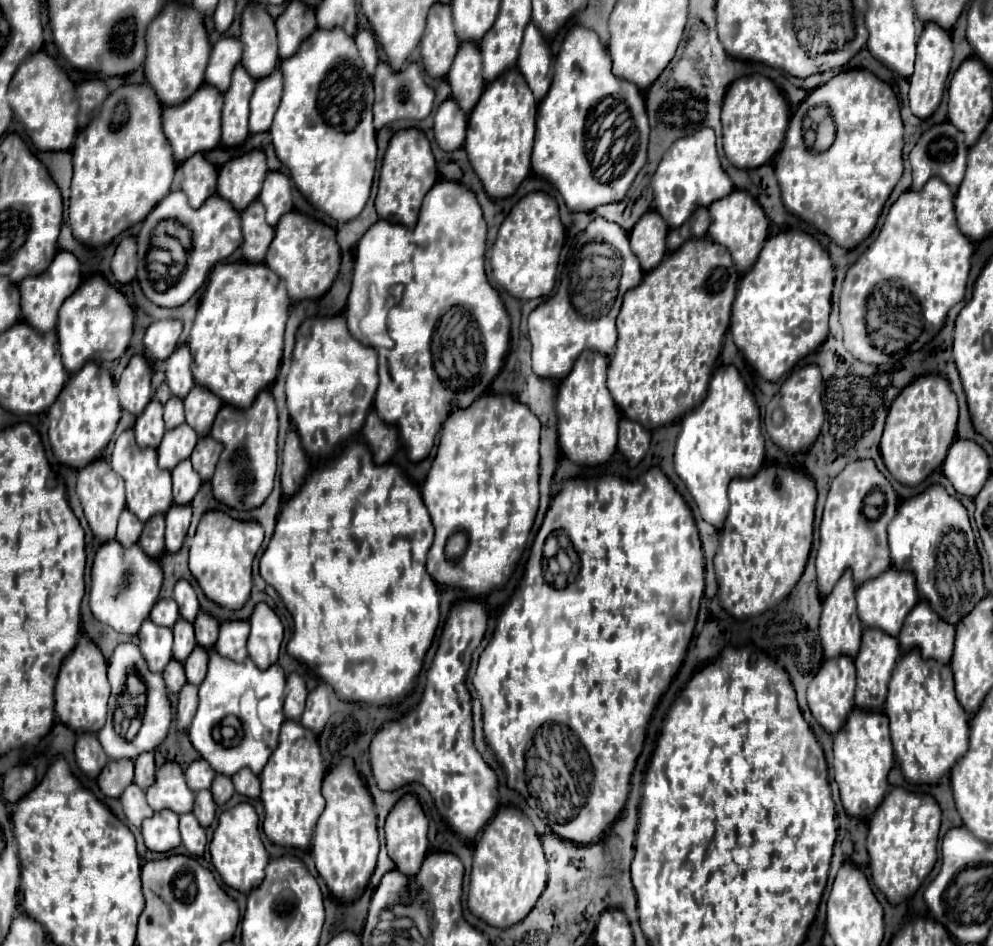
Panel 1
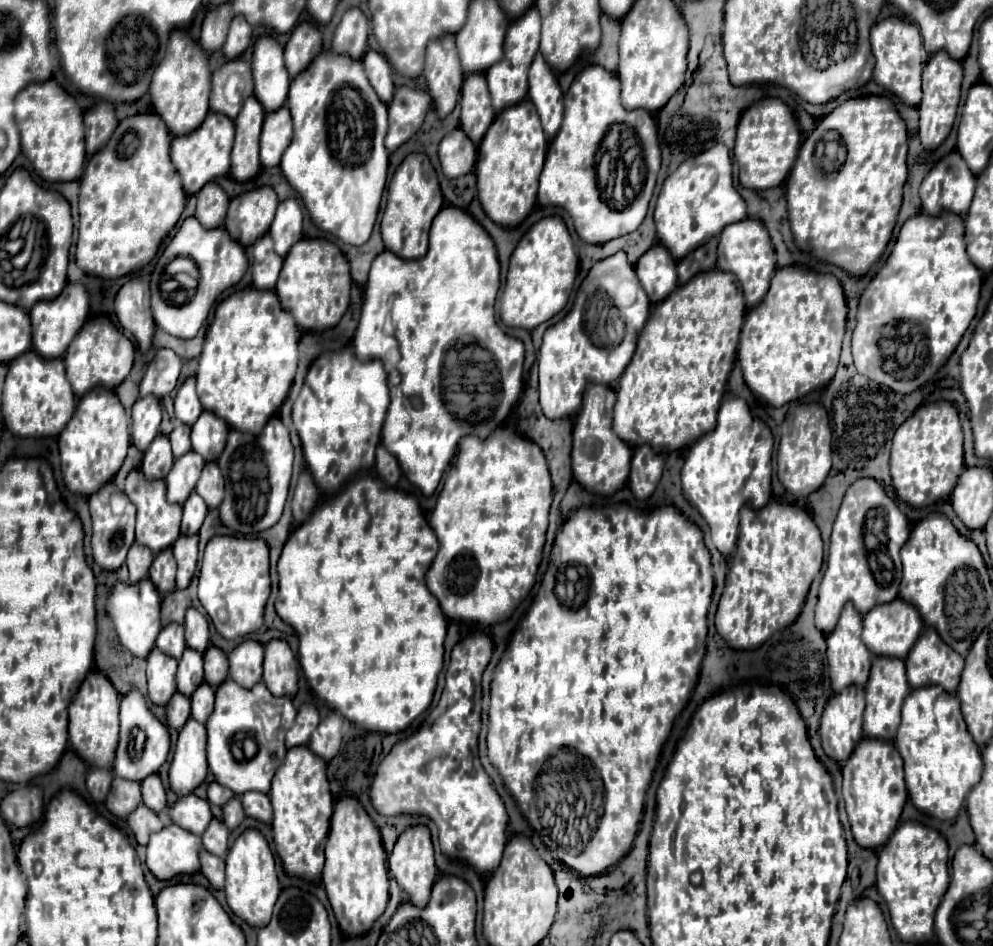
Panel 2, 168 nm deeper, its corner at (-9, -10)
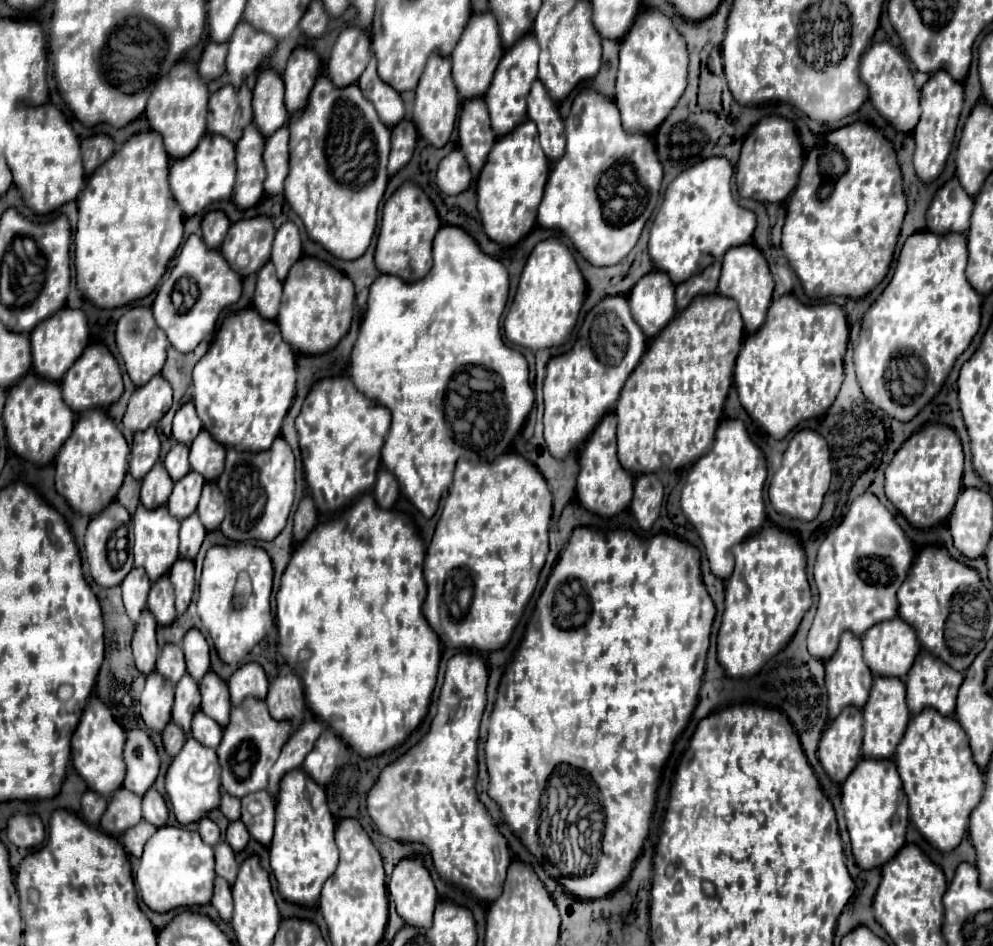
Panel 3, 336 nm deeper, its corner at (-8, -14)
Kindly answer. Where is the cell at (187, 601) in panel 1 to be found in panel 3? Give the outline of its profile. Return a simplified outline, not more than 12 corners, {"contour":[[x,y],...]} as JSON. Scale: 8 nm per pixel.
{"contour":[[197,628],[181,646],[187,672],[199,682],[209,670],[209,644]]}

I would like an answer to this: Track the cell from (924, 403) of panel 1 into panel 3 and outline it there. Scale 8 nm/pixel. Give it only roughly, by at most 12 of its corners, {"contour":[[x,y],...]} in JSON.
{"contour":[[925,424],[887,466],[889,502],[915,528],[945,522],[963,448]]}

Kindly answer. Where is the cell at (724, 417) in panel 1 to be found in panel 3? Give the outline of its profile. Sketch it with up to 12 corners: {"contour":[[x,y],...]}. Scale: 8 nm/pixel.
{"contour":[[741,420],[687,470],[681,508],[711,572],[765,522],[767,460]]}

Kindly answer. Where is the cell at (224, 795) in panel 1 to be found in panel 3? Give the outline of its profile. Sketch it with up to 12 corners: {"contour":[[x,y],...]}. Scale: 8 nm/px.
{"contour":[[233,820],[225,840],[235,852],[247,846],[249,832],[241,820]]}

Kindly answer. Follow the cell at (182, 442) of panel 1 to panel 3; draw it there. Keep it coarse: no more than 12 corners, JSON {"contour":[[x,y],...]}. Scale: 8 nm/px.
{"contour":[[187,472],[173,486],[169,512],[183,520],[195,512],[205,478]]}

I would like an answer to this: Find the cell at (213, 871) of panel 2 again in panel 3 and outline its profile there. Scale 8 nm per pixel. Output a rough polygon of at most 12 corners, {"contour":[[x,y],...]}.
{"contour":[[217,876],[211,904],[223,920],[231,918],[233,900],[225,878]]}

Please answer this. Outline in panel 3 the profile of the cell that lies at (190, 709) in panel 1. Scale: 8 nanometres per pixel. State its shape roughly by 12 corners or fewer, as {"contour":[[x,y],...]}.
{"contour":[[185,740],[165,776],[183,826],[219,806],[215,750]]}

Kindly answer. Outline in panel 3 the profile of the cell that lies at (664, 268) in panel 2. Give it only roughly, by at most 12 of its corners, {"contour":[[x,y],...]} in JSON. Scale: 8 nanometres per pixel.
{"contour":[[651,270],[629,292],[651,338],[675,316],[675,284]]}

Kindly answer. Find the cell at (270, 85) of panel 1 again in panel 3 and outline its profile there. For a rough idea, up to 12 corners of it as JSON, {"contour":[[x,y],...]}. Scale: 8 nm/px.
{"contour":[[281,126],[265,140],[265,194],[283,194],[289,132]]}

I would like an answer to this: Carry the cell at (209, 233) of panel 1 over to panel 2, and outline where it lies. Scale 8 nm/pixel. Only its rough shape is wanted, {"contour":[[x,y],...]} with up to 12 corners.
{"contour":[[186,218],[158,266],[192,258],[194,298],[168,306],[152,288],[156,324],[190,340],[218,296],[246,274],[244,248],[224,228]]}

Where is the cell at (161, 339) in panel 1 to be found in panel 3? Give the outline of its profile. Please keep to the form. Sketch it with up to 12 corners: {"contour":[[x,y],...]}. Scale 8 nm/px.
{"contour":[[155,374],[133,392],[123,424],[157,424],[171,408],[171,384]]}

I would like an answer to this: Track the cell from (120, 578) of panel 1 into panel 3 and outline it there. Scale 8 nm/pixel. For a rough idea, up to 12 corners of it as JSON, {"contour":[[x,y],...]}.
{"contour":[[145,608],[131,640],[135,666],[155,670],[159,646],[155,622]]}

